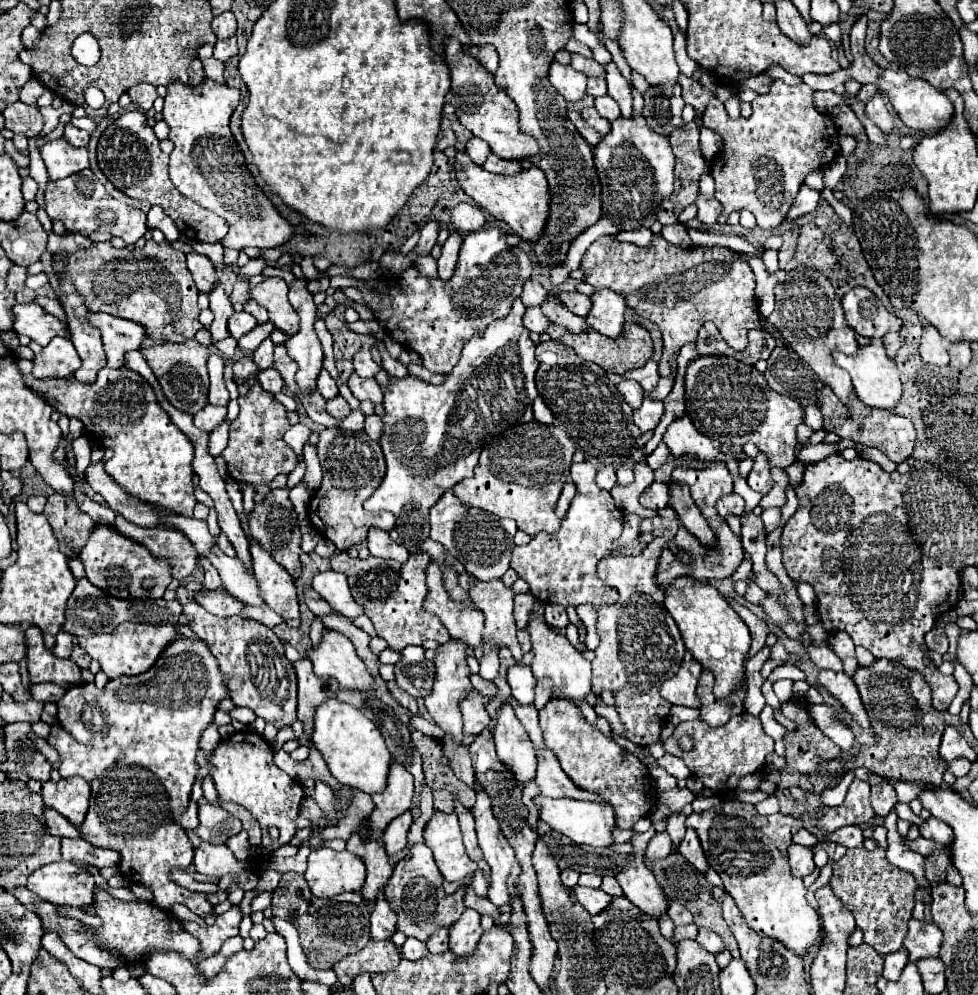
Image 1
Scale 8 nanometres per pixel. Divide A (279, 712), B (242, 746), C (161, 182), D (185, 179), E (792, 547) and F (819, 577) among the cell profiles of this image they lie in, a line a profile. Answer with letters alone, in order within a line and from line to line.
A
B
C
D
E F

